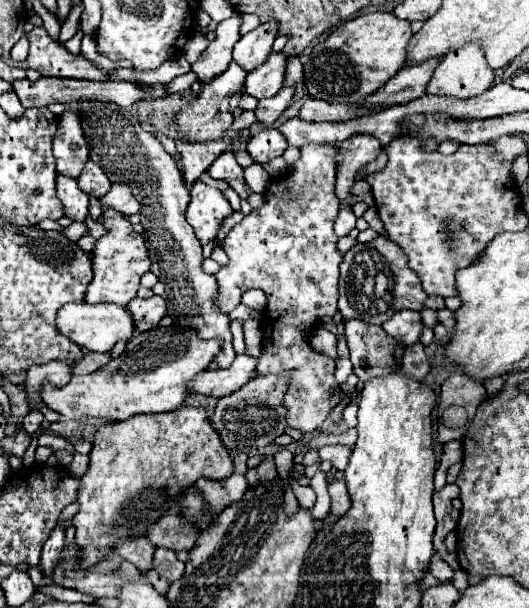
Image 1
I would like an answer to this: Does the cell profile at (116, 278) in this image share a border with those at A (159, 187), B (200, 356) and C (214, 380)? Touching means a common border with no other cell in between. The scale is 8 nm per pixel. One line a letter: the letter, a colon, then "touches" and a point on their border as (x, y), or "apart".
A: touches (146, 250)
B: apart
C: apart

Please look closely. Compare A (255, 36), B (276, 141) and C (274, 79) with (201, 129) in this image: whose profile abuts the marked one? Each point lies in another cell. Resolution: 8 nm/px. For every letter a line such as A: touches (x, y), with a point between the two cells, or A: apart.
A: touches (240, 66)
B: apart
C: touches (244, 81)

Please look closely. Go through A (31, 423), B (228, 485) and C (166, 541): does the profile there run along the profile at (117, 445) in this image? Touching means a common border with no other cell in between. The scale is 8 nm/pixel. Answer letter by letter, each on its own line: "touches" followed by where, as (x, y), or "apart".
A: apart
B: touches (217, 479)
C: touches (156, 522)

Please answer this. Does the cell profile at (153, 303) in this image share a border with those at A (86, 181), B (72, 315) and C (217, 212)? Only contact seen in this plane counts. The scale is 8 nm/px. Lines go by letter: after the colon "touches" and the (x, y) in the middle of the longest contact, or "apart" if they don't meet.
A: apart
B: touches (131, 318)
C: apart

